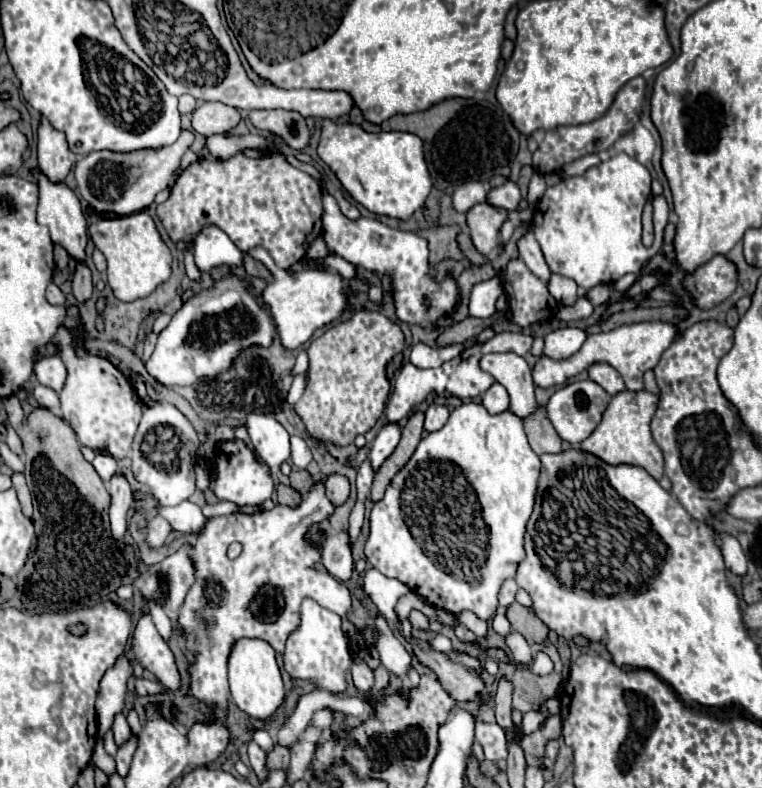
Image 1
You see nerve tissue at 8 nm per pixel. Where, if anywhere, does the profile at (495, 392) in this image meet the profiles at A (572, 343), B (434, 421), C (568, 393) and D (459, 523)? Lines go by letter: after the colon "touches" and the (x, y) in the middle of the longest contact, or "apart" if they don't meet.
A: apart
B: apart
C: apart
D: touches (490, 413)

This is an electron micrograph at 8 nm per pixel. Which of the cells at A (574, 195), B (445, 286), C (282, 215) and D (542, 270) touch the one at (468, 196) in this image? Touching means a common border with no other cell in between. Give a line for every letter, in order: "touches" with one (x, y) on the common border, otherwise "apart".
A: apart
B: apart
C: apart
D: apart

